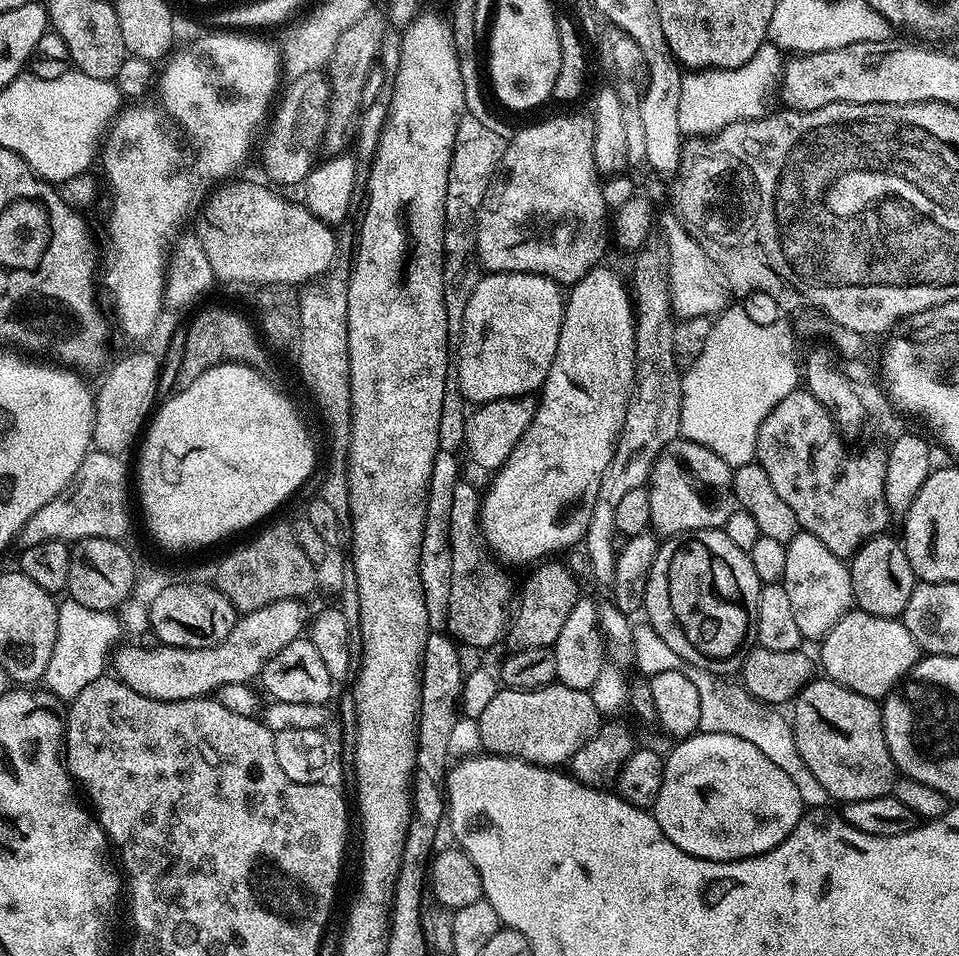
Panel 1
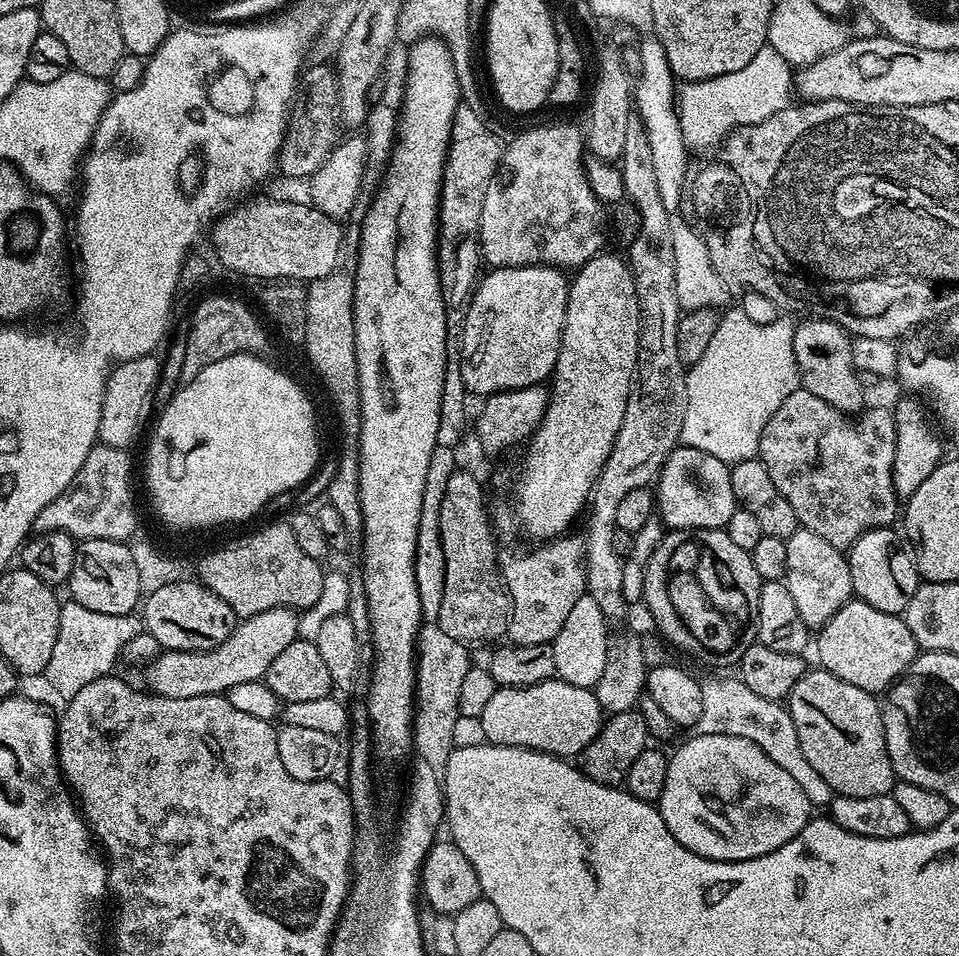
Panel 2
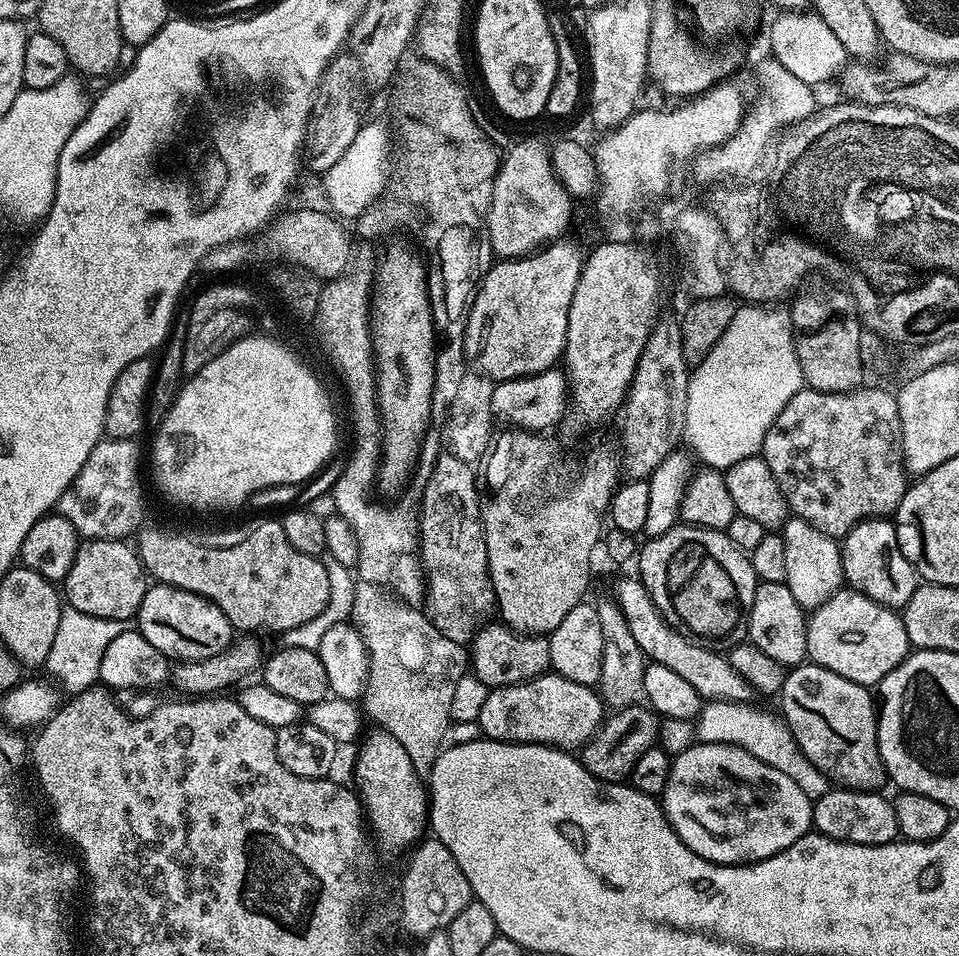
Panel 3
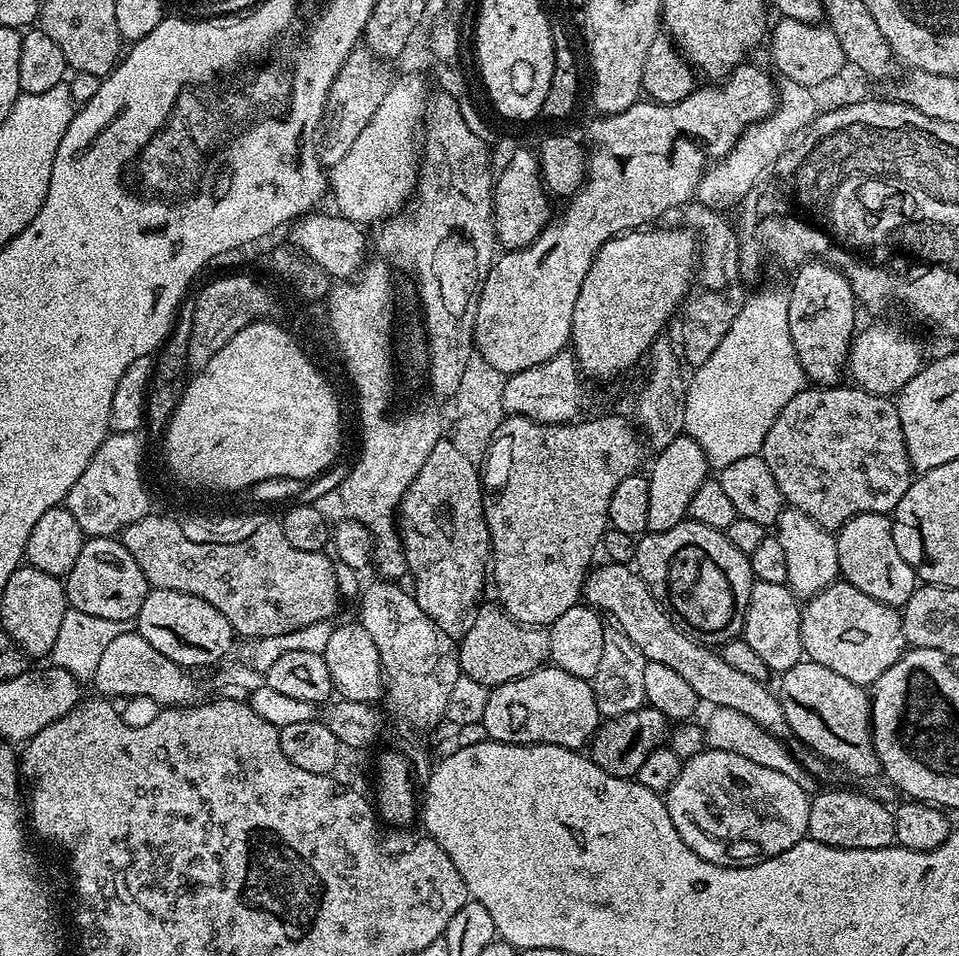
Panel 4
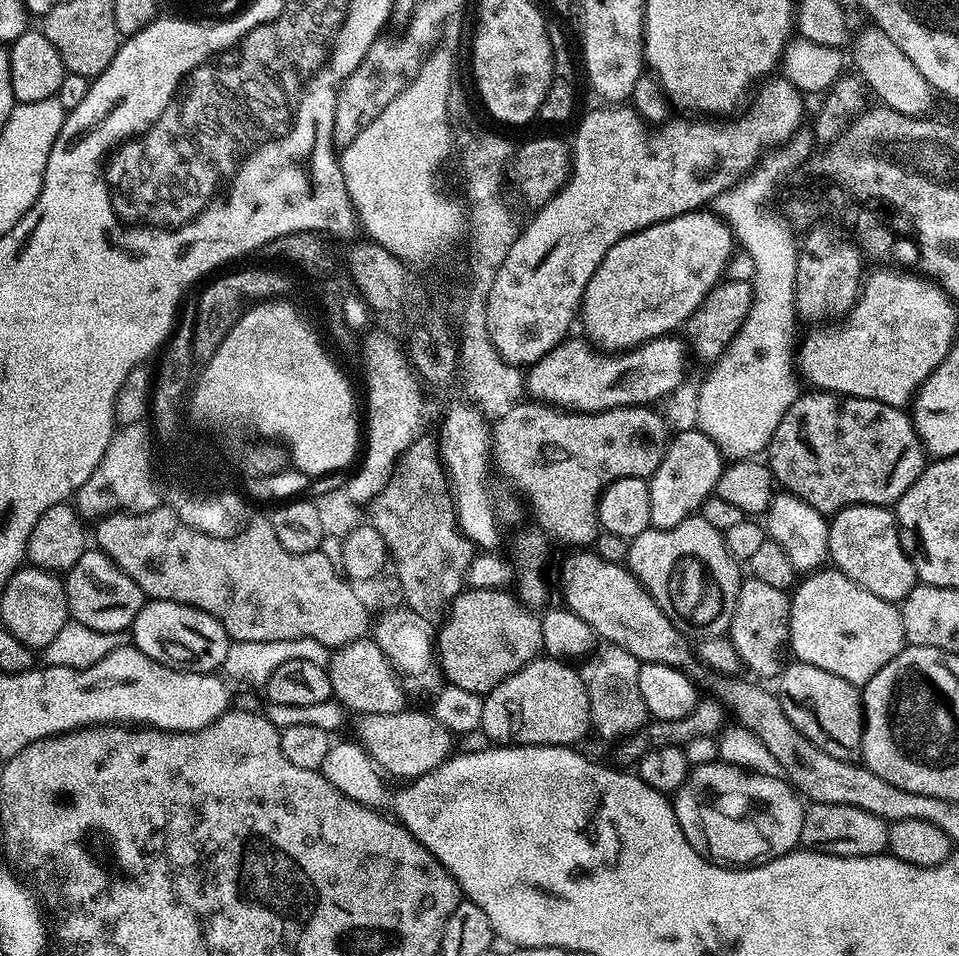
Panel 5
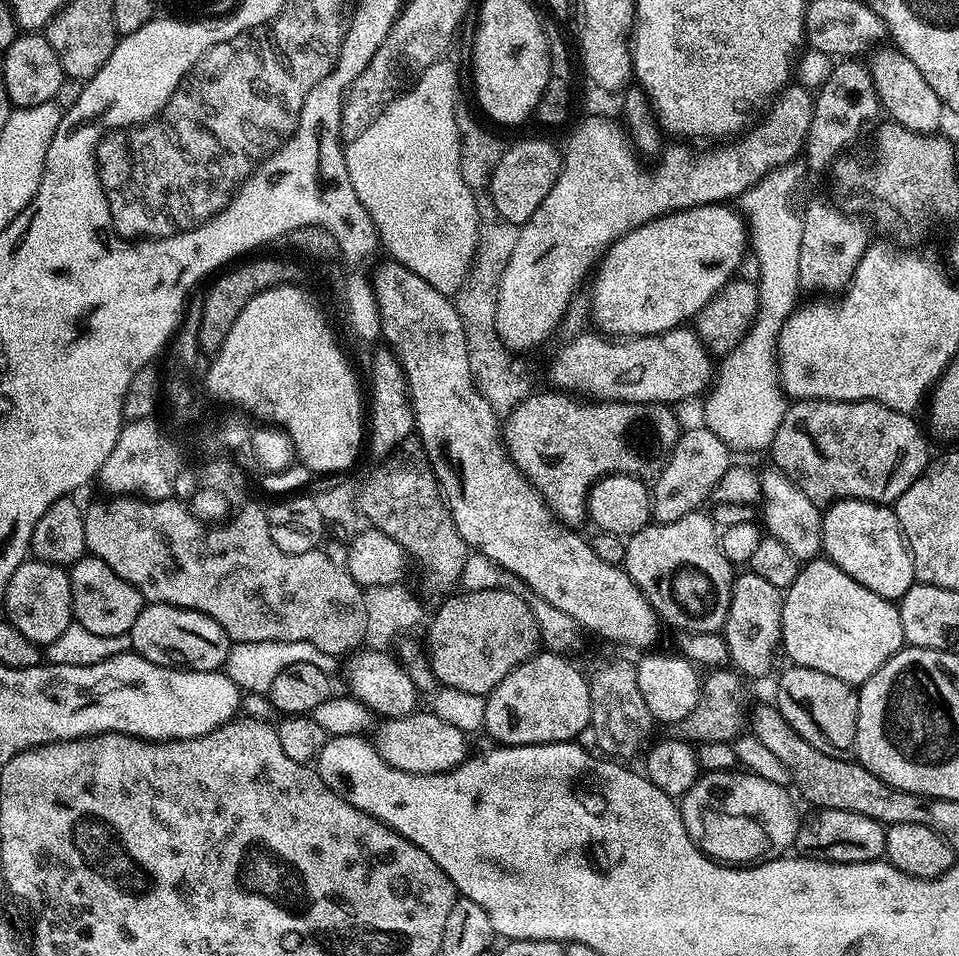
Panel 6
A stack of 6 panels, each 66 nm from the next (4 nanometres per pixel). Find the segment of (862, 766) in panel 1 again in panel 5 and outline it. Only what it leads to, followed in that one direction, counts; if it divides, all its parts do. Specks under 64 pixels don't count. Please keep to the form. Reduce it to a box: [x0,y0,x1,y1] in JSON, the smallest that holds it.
[778,662,864,761]

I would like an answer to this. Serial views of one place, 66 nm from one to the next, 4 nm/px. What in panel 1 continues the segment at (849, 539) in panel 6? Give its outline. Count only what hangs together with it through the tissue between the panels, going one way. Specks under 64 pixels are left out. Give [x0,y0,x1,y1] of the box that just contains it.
[852,535,918,618]

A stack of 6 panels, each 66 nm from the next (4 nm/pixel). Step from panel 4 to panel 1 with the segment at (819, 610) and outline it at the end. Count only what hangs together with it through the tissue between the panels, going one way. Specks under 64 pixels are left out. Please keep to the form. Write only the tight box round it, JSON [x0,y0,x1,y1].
[818,610,922,701]

